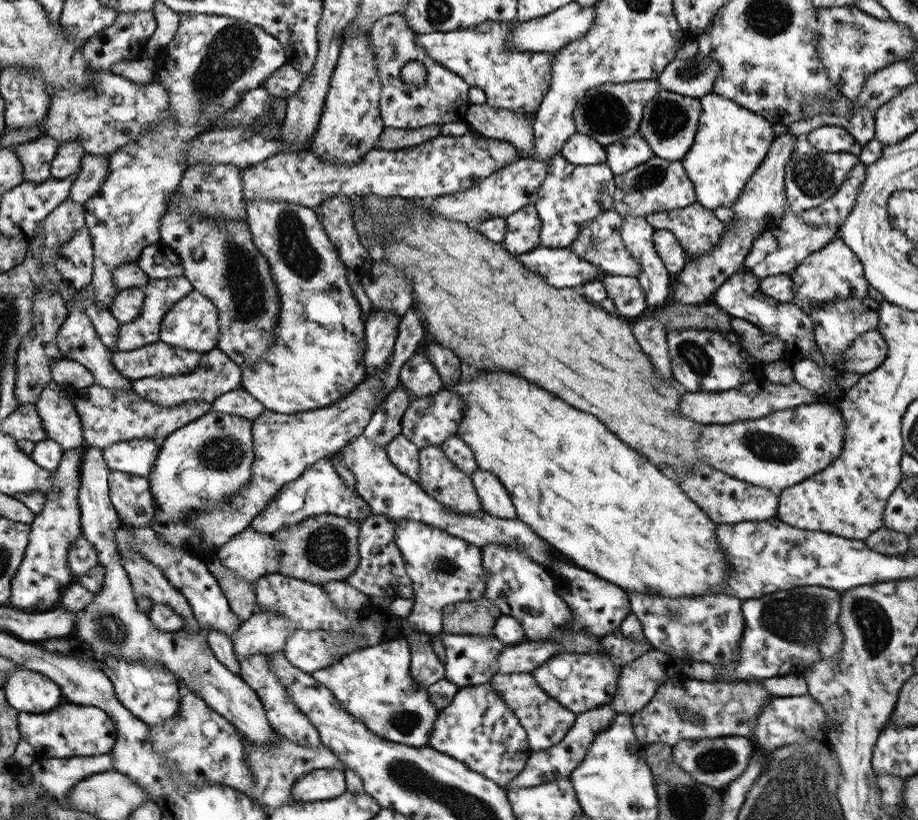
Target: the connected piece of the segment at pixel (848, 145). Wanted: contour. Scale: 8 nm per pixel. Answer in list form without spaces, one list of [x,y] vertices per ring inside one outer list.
[[[821,125],[806,137],[820,152],[849,152],[858,156],[863,147],[844,127],[837,125]]]

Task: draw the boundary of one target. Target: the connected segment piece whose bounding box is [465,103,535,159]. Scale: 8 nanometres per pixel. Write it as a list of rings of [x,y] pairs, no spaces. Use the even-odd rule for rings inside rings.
[[[472,103],[465,119],[469,127],[484,137],[512,143],[517,148],[520,158],[534,159],[535,114],[517,114],[507,108],[492,108],[486,103]]]

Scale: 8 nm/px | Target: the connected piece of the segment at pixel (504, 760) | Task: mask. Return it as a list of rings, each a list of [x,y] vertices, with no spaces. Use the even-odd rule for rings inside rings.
[[[491,683],[460,687],[450,706],[440,709],[428,747],[455,758],[504,788],[524,770],[532,754],[526,731]]]

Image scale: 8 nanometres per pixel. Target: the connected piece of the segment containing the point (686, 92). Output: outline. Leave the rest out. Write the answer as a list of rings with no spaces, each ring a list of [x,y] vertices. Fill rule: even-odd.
[[[698,52],[689,59],[671,60],[657,78],[661,89],[695,99],[712,93],[721,64]]]

